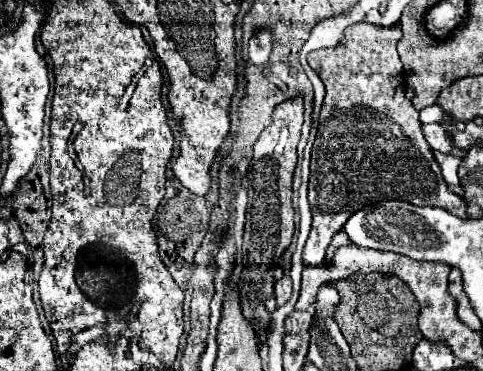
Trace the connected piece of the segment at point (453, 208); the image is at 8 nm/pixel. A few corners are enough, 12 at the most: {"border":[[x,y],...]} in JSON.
{"border":[[357,23],[323,79],[311,233],[323,265],[379,199],[467,217],[405,99],[401,27]]}

